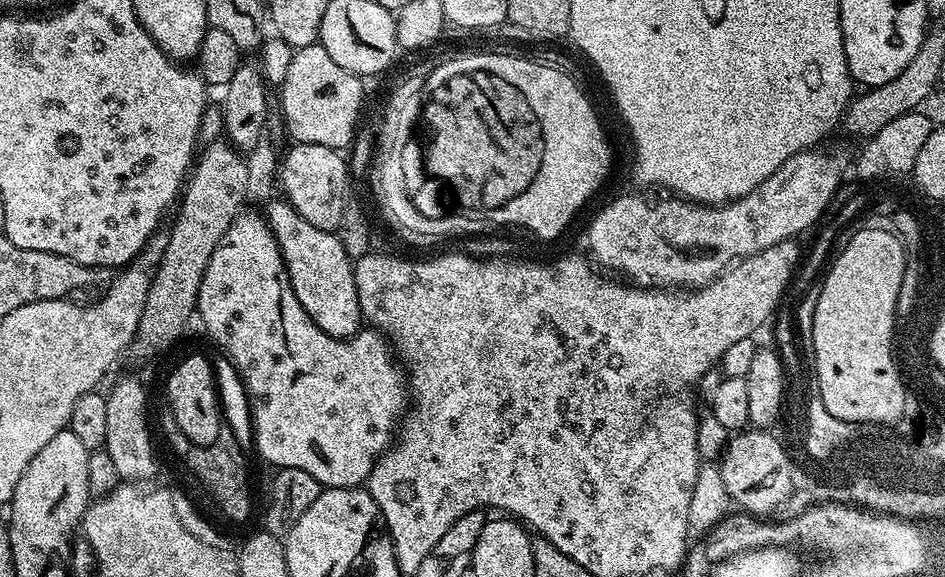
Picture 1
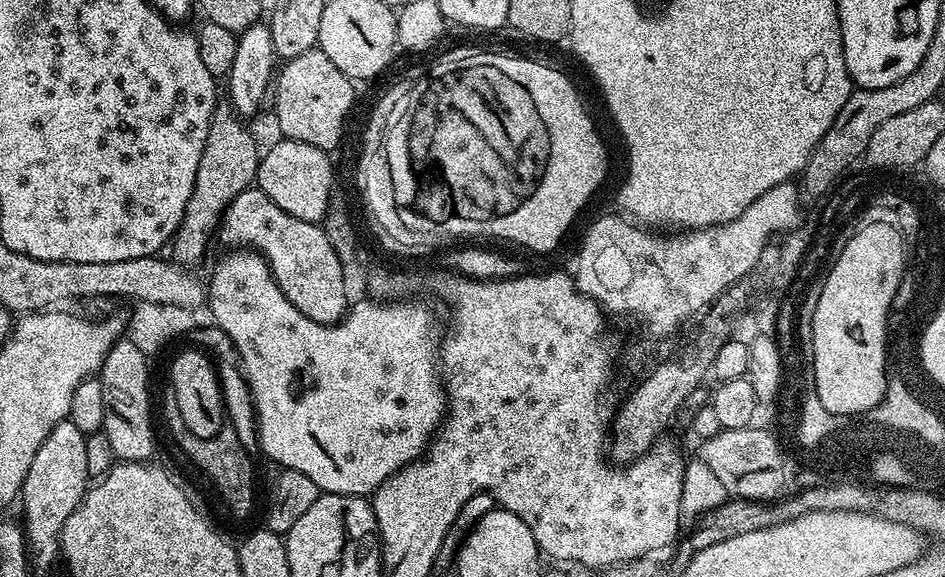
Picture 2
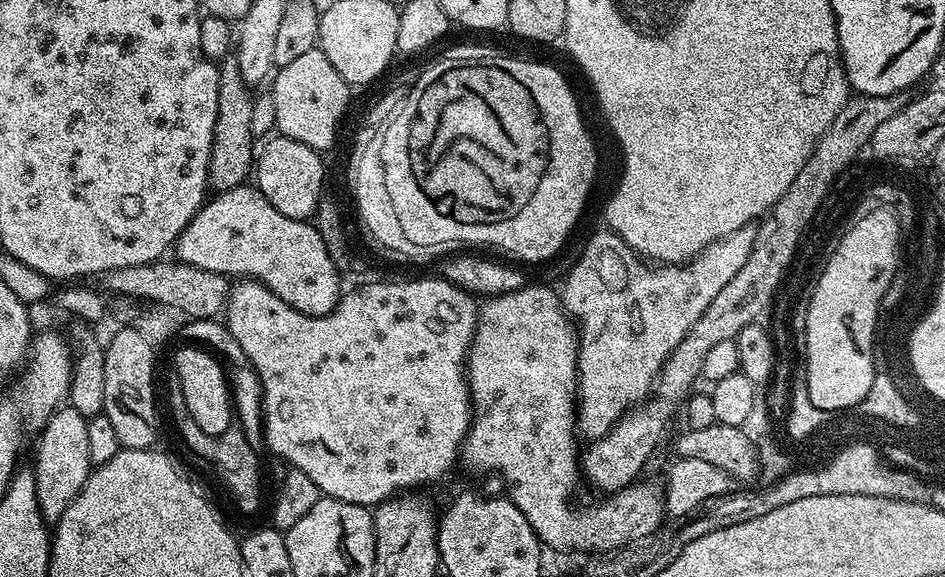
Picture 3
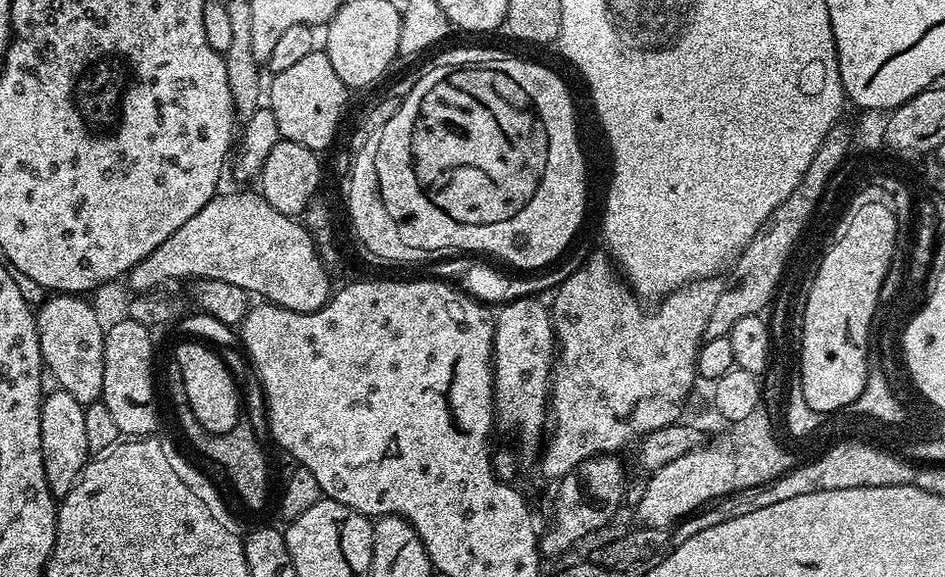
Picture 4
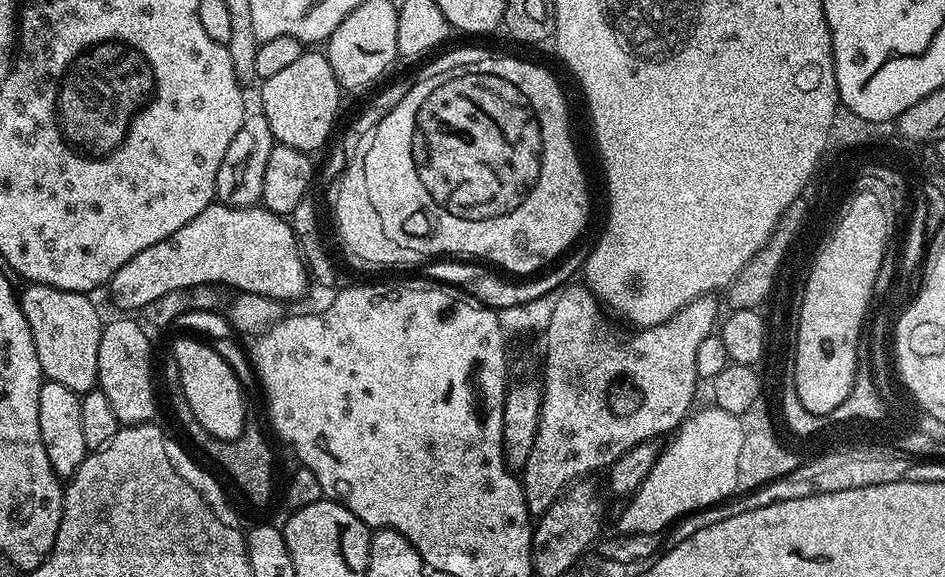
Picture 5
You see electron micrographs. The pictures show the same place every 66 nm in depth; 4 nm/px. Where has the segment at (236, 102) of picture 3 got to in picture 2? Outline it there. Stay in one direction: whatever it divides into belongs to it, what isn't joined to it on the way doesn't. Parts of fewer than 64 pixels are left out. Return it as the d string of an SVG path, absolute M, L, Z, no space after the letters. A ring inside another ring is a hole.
M231 102L217 103L210 118L210 130L206 134L206 146L202 146L202 162L198 162L198 178L194 178L194 194L186 204L186 214L176 235L170 241L171 259L185 266L196 266L211 246L217 235L224 211L242 194L242 190L257 183L256 172L260 169L261 149L256 149L256 140L245 121L236 113Z

